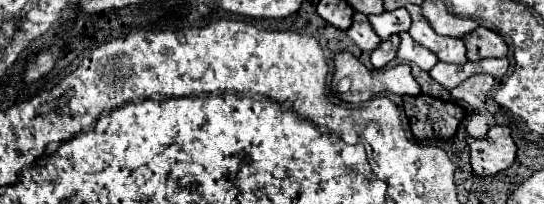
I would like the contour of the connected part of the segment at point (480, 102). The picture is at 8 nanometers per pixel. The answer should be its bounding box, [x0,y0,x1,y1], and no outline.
[451,75,495,111]

